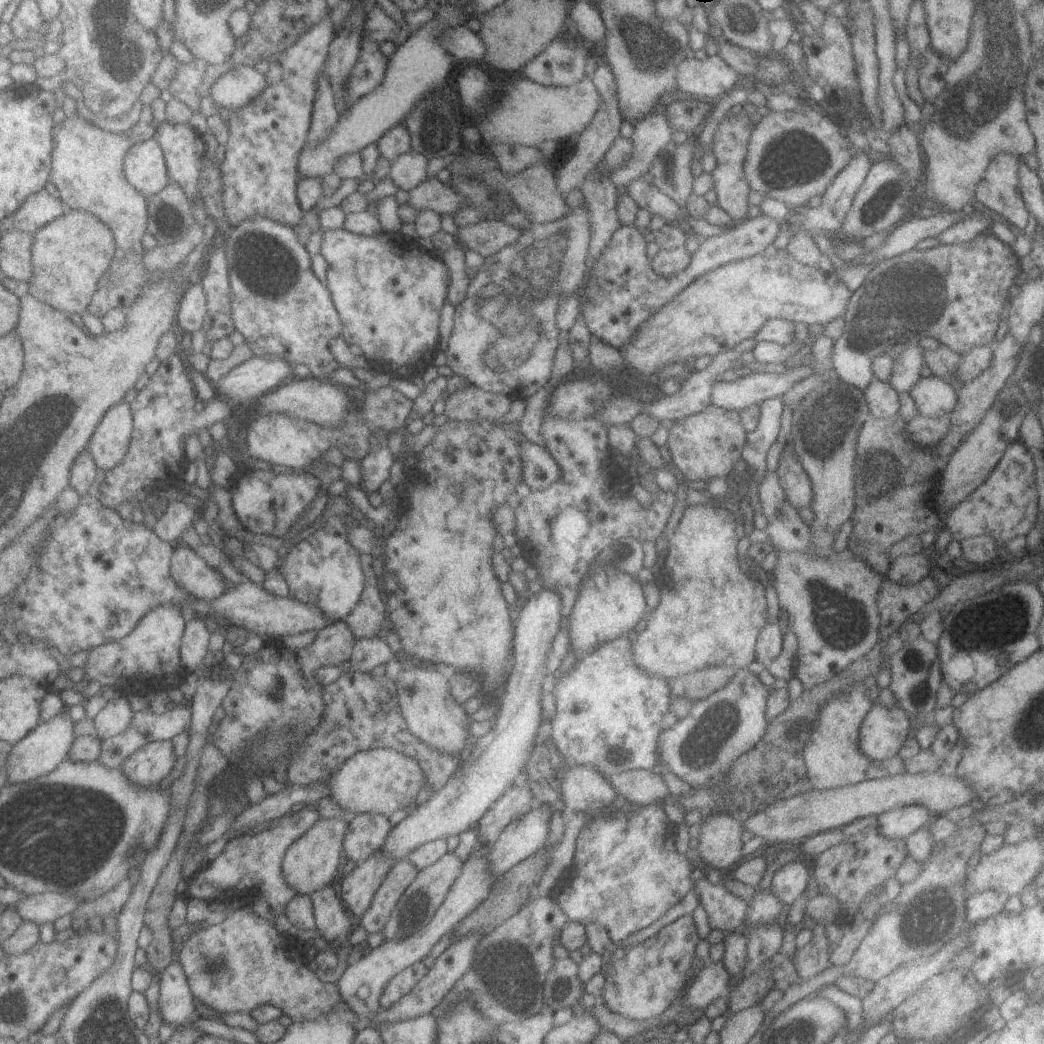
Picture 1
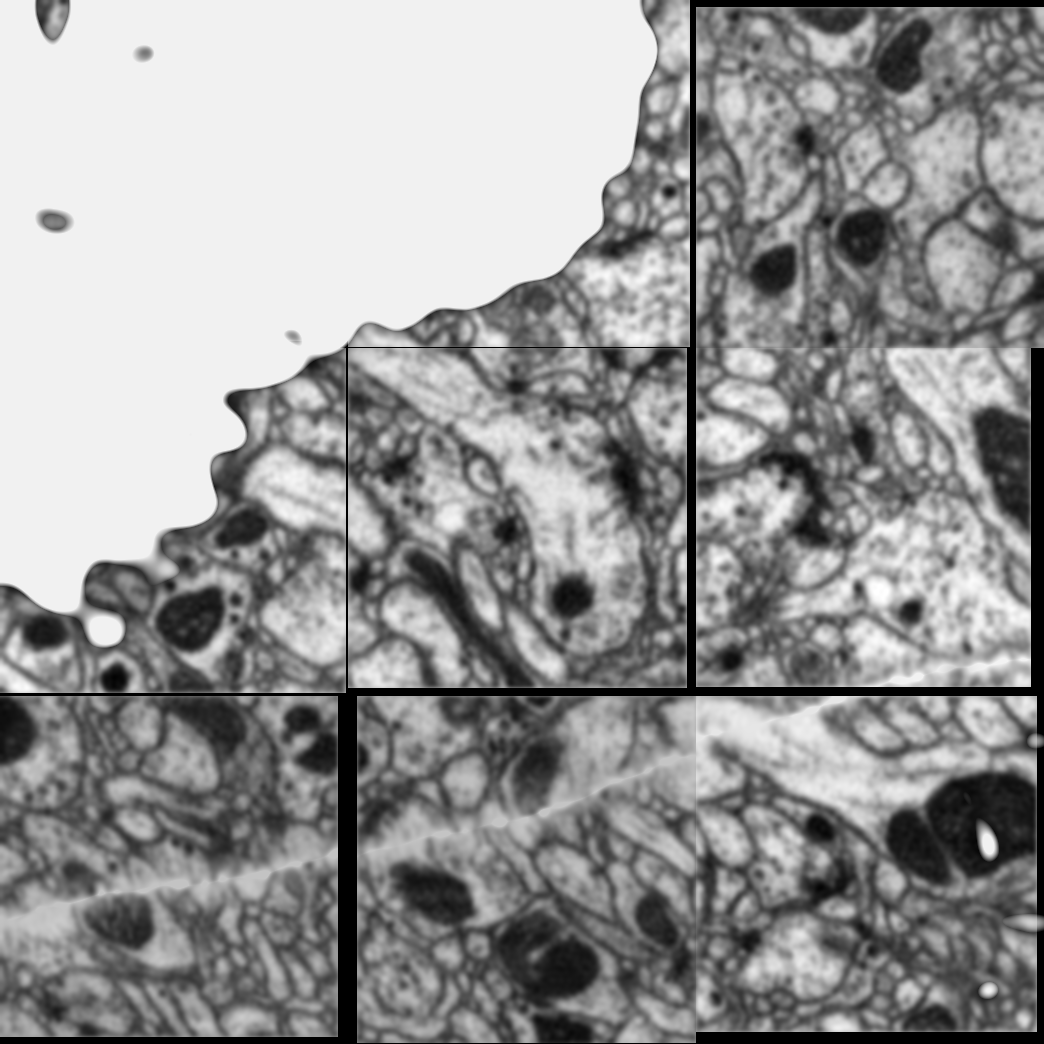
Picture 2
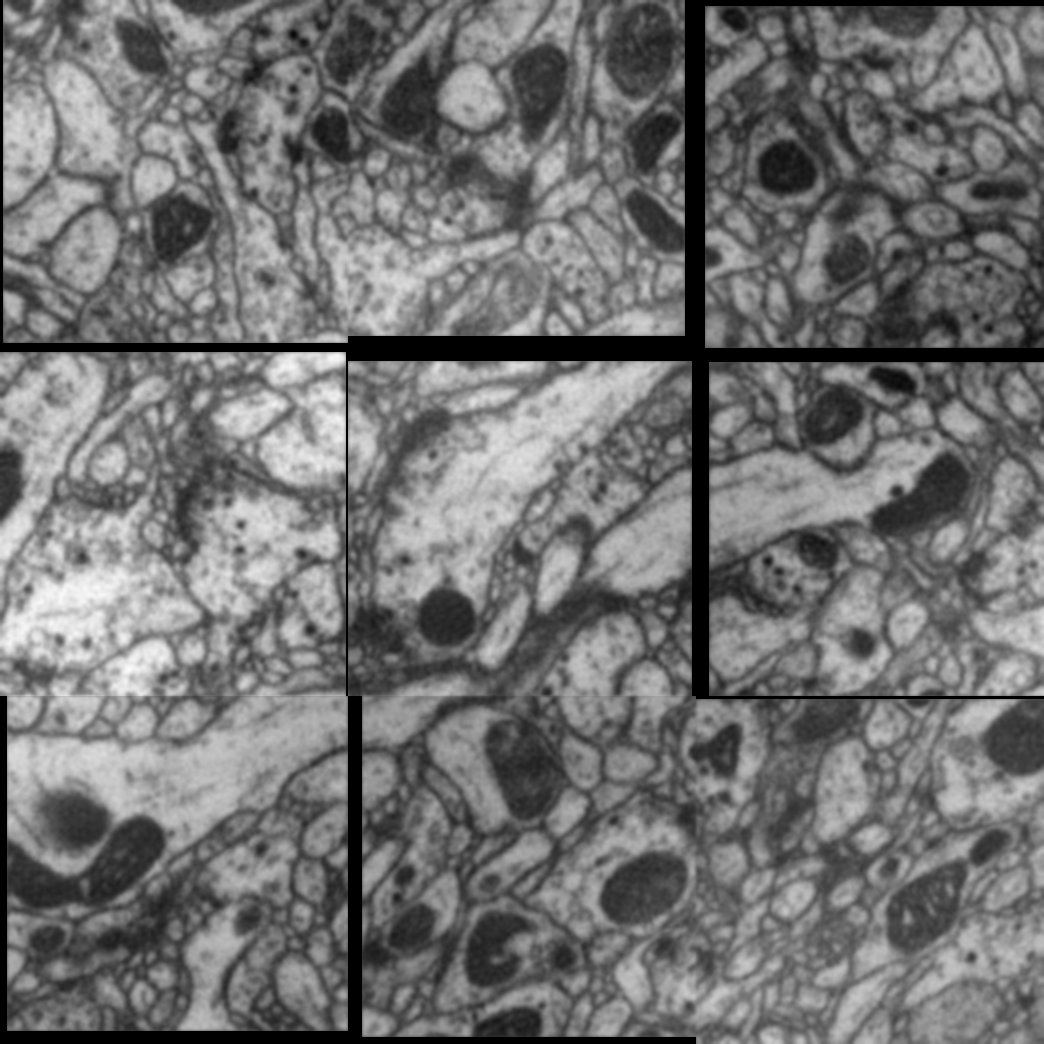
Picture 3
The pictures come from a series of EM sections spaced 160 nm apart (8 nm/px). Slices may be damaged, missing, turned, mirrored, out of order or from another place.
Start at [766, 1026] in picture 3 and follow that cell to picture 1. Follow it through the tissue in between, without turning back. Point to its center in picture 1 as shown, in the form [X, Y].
[786, 1043]

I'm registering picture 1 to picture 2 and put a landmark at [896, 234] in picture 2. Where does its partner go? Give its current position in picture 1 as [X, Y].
[139, 225]

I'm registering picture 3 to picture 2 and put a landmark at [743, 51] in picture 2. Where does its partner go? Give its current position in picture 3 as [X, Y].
[295, 36]

